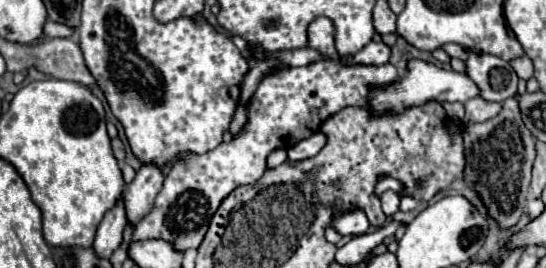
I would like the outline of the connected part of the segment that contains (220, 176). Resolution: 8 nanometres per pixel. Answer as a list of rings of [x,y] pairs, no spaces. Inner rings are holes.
[[[320,16],[308,26],[308,48],[320,52],[320,60],[308,66],[286,66],[266,74],[248,104],[248,120],[238,136],[230,142],[218,144],[218,148],[194,156],[184,152],[172,164],[170,174],[164,180],[162,190],[154,200],[154,208],[136,224],[132,240],[160,238],[170,242],[180,252],[198,248],[210,224],[210,216],[218,210],[218,204],[242,184],[254,184],[266,172],[266,156],[276,150],[294,146],[300,140],[310,138],[320,130],[322,122],[346,106],[366,106],[370,86],[386,86],[398,80],[398,70],[392,64],[364,66],[344,64],[342,56],[334,48],[334,24],[330,18]]]

